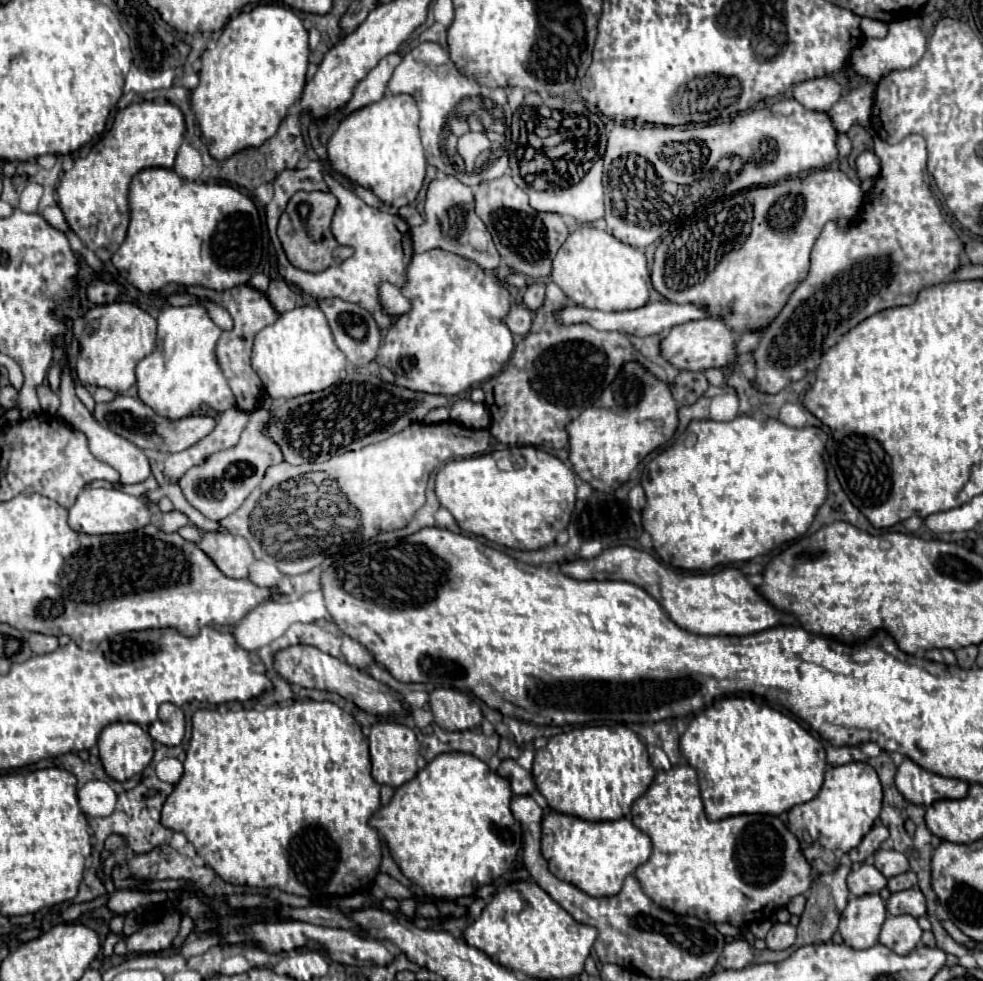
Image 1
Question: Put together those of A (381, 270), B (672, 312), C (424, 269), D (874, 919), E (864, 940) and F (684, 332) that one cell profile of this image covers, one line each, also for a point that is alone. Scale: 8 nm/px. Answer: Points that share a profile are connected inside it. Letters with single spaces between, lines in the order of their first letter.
A
B
C
D E
F

